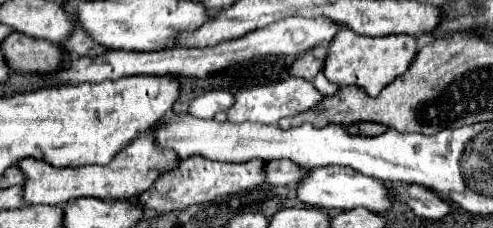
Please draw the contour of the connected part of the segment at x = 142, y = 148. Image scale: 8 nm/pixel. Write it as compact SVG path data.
M140 133L126 149L122 149L118 155L108 165L84 165L84 167L68 167L68 169L54 169L52 165L44 161L36 161L32 157L20 159L16 165L24 173L24 193L22 199L24 203L36 205L36 203L46 203L46 205L64 205L70 199L78 197L94 197L94 199L104 199L104 201L116 201L116 199L134 199L152 183L156 181L156 175L176 167L178 159L176 155L168 155L168 151L156 151L152 147L152 139L148 135Z

